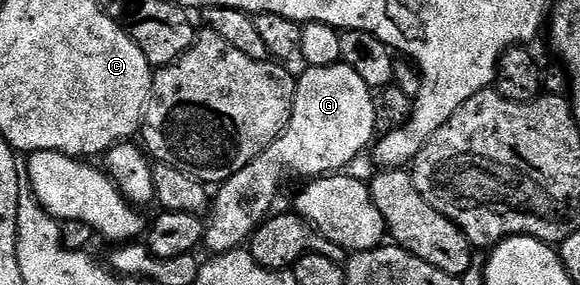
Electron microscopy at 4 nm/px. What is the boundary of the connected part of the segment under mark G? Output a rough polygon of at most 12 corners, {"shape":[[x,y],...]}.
{"shape":[[306,68],[281,132],[212,200],[204,248],[249,241],[282,179],[338,174],[375,143],[376,96]]}

